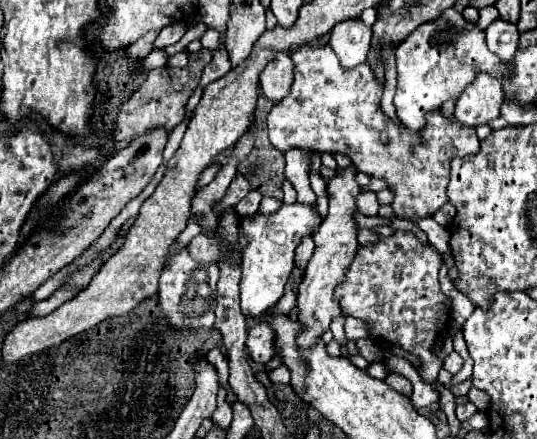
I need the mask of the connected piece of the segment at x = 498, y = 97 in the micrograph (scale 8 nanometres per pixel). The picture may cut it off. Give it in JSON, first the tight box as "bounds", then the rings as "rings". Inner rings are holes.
{"bounds":[454,72,502,126],"rings":[[[478,72],[474,82],[460,94],[454,118],[464,126],[480,126],[500,116],[502,106],[502,80],[488,72]]]}

